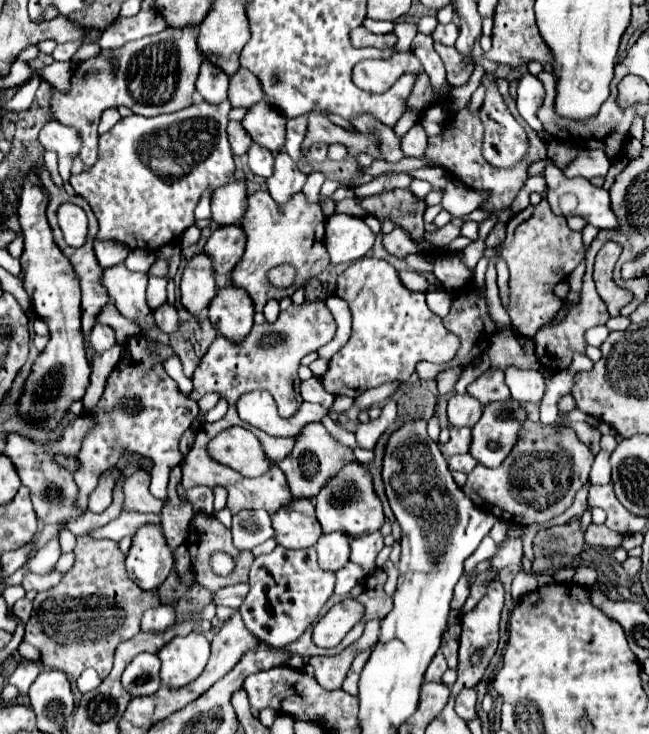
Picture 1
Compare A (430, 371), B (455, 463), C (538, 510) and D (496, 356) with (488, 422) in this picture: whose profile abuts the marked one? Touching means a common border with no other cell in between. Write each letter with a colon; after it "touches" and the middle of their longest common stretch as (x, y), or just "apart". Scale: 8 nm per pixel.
A: apart
B: touches (474, 457)
C: touches (507, 454)
D: apart

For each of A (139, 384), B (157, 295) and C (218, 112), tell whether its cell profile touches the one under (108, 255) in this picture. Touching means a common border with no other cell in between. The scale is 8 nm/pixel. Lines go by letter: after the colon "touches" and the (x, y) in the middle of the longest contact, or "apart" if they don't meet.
A: apart
B: apart
C: touches (113, 240)

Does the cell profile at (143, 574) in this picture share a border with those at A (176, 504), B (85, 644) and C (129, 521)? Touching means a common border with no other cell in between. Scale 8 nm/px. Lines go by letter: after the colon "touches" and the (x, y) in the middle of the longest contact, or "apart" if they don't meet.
A: touches (165, 538)
B: touches (133, 579)
C: touches (142, 525)

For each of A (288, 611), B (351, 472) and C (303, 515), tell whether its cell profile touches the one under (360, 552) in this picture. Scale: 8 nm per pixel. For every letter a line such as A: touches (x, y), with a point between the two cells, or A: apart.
A: apart
B: touches (364, 533)
C: apart

